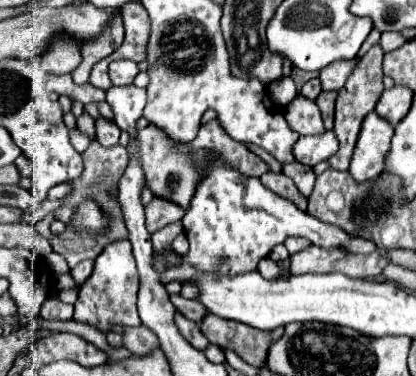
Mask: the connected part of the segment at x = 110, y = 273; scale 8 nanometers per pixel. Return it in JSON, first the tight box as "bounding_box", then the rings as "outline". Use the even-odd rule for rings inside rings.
{"bounding_box":[72,240,141,332],"outline":[[[115,240],[105,246],[105,250],[95,258],[91,278],[80,286],[78,299],[74,304],[72,319],[81,324],[89,324],[101,332],[109,332],[113,326],[141,326],[135,298],[139,290],[139,274],[135,258],[131,254],[131,242]]]}

